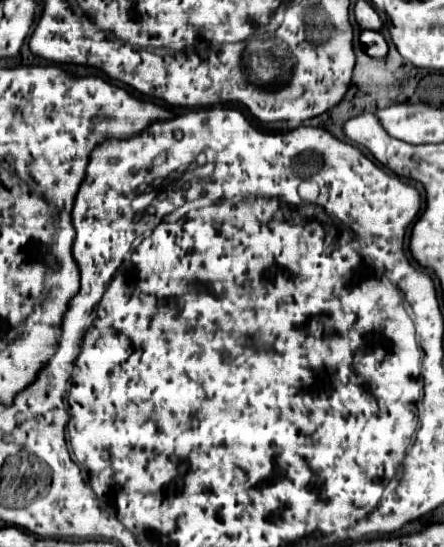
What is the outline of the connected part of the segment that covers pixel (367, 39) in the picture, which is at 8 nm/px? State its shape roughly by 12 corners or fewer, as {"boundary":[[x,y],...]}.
{"boundary":[[363,31],[361,43],[369,57],[385,57],[387,41],[377,31]]}

